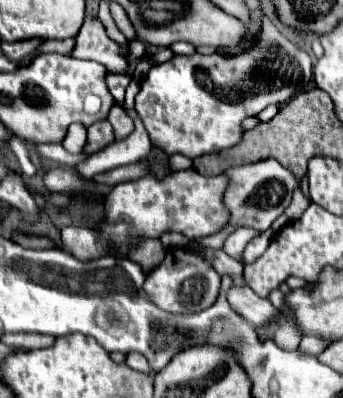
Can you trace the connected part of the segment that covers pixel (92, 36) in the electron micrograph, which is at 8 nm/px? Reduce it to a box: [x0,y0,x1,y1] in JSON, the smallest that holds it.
[75,18,127,72]

